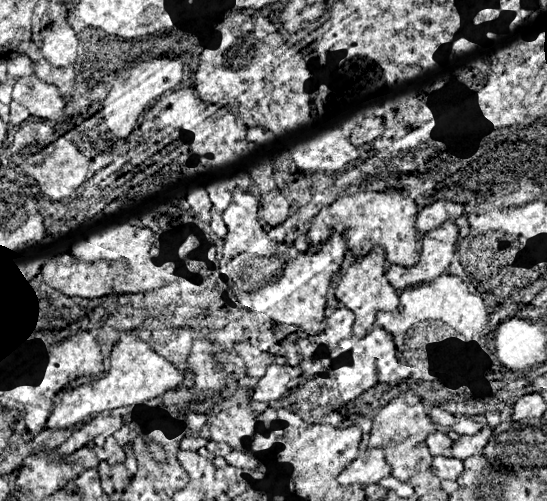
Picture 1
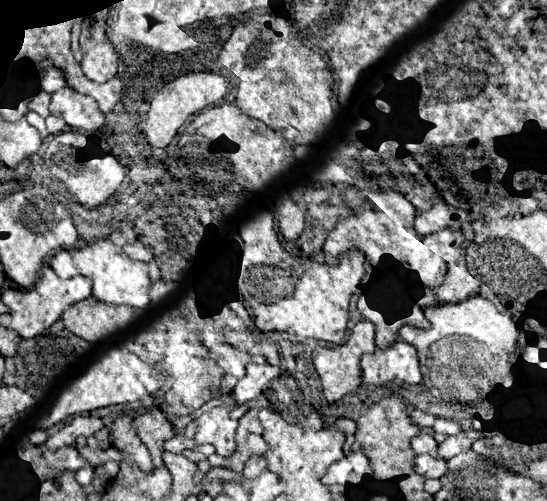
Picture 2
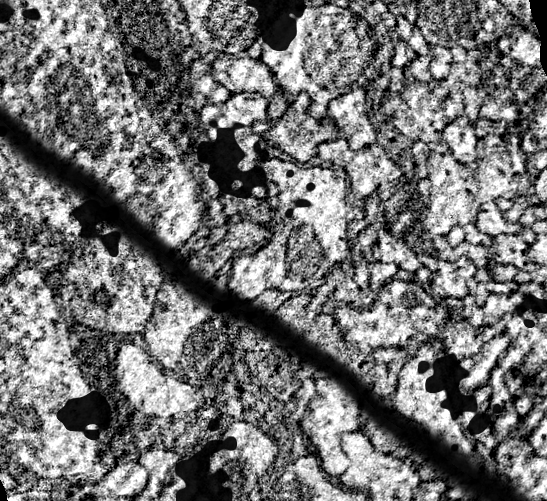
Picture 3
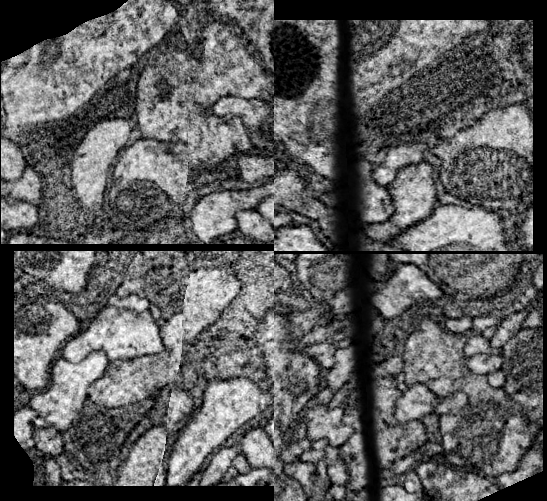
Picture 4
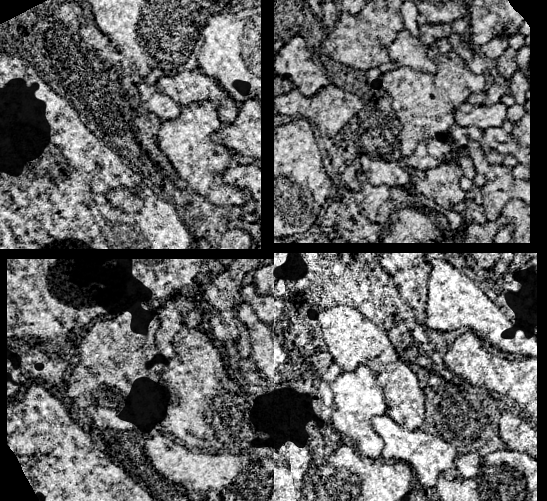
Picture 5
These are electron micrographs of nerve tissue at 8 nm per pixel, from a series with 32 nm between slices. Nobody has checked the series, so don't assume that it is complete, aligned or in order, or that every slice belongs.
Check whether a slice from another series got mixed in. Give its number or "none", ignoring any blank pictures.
none

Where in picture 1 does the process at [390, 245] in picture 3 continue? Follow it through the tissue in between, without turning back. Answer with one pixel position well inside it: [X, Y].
[272, 388]

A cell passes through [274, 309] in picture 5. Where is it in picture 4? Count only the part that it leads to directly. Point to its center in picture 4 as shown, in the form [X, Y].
[251, 221]

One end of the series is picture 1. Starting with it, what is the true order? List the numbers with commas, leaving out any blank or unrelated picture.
1, 5, 2, 3, 4

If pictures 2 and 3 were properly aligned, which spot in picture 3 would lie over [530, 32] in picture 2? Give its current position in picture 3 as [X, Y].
[9, 31]

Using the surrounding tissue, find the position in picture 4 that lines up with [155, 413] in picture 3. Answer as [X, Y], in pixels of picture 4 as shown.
[72, 170]

